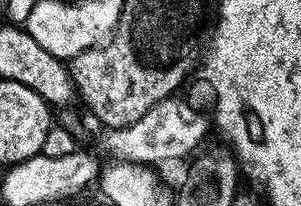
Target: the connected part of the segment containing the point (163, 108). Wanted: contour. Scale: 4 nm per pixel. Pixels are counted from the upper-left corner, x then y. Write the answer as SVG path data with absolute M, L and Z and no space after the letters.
M180 98L163 99L158 105L154 105L154 109L150 109L150 113L146 113L146 117L134 121L134 125L109 130L104 139L105 149L117 160L145 165L172 163L175 159L187 160L193 153L199 152L202 147L200 142L208 127L210 131L209 116L207 119L202 112L195 111L186 100Z

